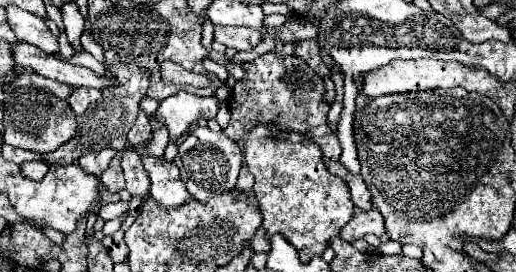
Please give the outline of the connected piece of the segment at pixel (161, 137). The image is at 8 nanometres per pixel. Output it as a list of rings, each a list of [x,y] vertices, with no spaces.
[[[160,127],[158,131],[154,131],[154,137],[148,141],[146,147],[136,147],[138,153],[150,153],[152,157],[162,157],[164,155],[164,149],[168,145],[168,129],[166,127]]]

